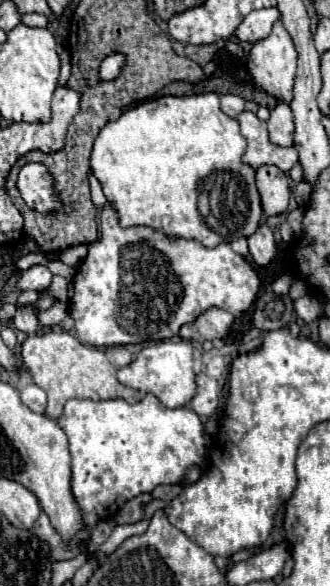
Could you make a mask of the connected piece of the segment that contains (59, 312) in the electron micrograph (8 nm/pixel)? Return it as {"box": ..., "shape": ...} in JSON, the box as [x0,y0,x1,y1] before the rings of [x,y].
{"box":[39,302,69,328],"shape":[[[55,302],[49,310],[39,314],[39,326],[49,328],[49,326],[57,326],[61,320],[65,320],[69,316],[67,312],[67,304],[65,302]]]}

